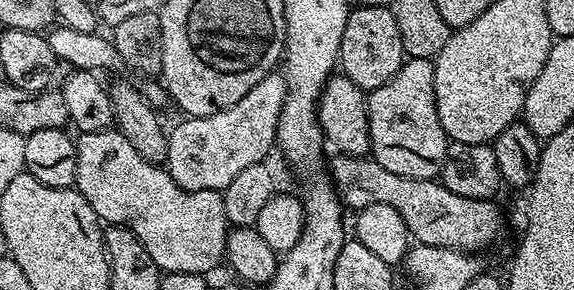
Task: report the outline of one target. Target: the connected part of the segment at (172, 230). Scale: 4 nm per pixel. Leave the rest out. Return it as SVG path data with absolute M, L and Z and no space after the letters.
M169 180L160 189L160 230L157 233L139 234L142 247L150 251L150 259L164 273L203 273L211 274L211 269L216 269L225 260L224 248L228 238L230 226L226 219L226 207L224 198L217 190L186 191L178 187L178 183Z

